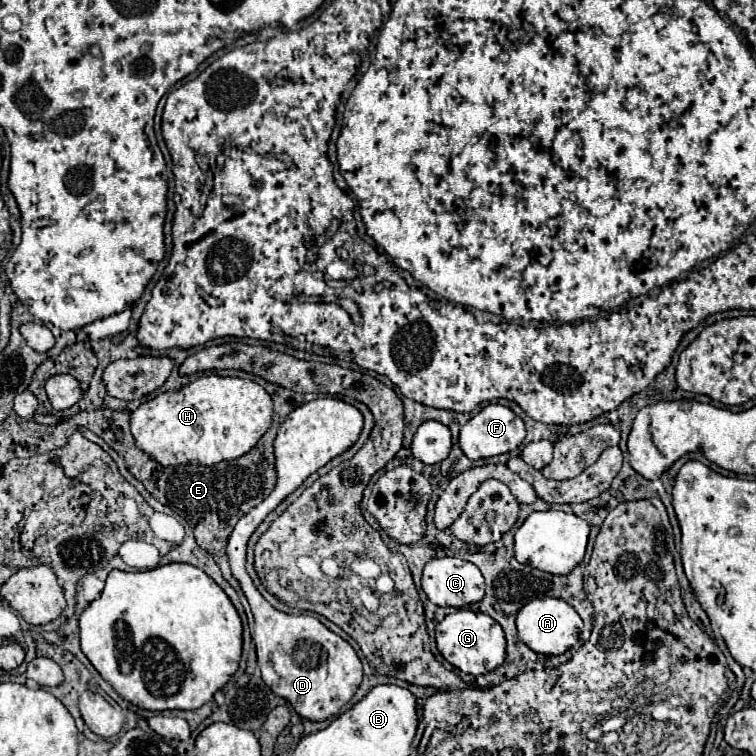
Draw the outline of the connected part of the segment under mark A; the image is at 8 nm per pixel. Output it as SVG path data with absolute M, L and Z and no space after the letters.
M539 598L539 600L531 600L527 602L519 614L517 614L517 632L519 638L537 654L545 654L545 656L553 656L553 654L563 654L567 652L573 644L577 644L579 640L579 628L583 626L583 620L579 618L579 614L573 610L573 606L569 606L563 600L557 598Z

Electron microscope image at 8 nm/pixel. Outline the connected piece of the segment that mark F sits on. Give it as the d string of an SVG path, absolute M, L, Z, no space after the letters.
M489 404L485 408L479 410L479 414L475 414L463 428L459 434L459 444L461 450L465 452L467 458L471 460L483 460L483 458L491 458L497 454L505 454L511 452L515 448L519 448L519 444L525 438L525 424L519 416L515 416L515 412L503 404Z

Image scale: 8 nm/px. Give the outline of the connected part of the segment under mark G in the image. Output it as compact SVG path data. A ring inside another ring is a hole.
M461 608L461 610L445 616L445 620L441 620L437 624L435 640L437 640L437 648L443 654L443 658L465 674L479 676L479 674L495 670L497 666L501 666L505 662L503 628L491 616L487 616L483 612L473 612L473 610Z

